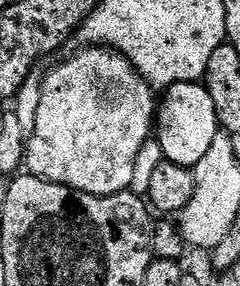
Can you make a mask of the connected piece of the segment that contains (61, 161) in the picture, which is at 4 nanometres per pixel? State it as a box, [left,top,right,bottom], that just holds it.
[25,46,157,195]

